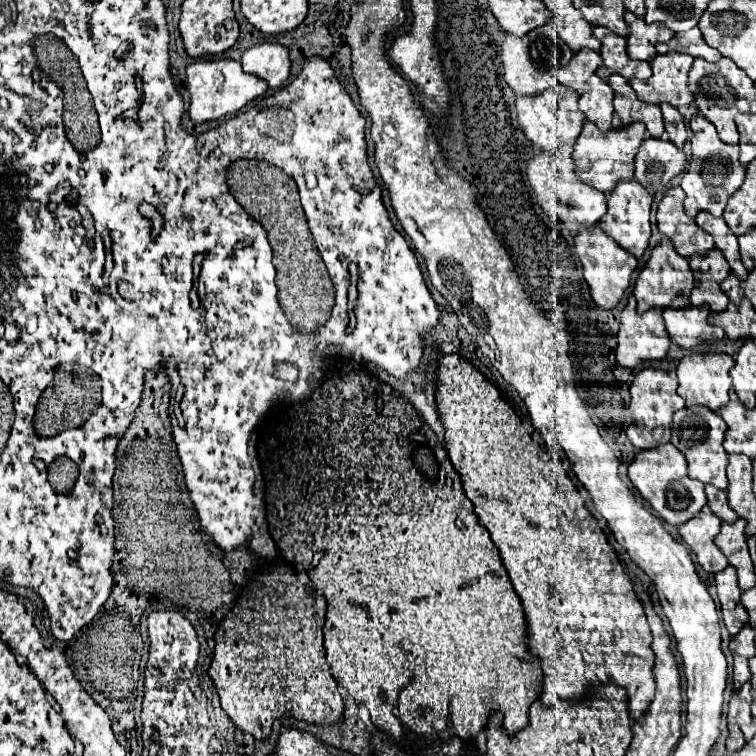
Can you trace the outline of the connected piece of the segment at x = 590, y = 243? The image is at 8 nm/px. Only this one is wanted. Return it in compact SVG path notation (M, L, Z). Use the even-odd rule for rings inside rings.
M598 226L592 230L582 230L576 236L576 254L582 262L584 278L590 286L590 294L592 294L592 300L596 302L596 306L606 308L606 310L618 306L626 288L630 286L632 272L638 268L638 260L632 258L632 254L624 252L616 242L612 242L612 238L608 238Z

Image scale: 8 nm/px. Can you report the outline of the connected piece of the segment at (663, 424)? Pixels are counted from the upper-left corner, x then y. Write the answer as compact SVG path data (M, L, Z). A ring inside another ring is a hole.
M644 368L634 376L634 382L630 384L630 396L632 396L630 414L634 422L630 424L630 428L626 428L626 434L638 450L650 450L670 440L672 414L684 408L684 400L678 396L676 388L678 388L678 382L664 370Z

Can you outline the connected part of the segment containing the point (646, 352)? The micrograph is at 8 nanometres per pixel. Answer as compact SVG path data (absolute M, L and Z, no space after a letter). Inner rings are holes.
M630 296L628 306L622 310L620 316L620 330L618 330L618 346L616 346L616 358L620 366L634 368L638 362L644 360L666 360L670 350L670 338L664 330L662 310L648 310L644 314L636 312L636 300Z

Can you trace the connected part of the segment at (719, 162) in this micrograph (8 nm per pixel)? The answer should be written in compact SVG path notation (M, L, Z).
M702 114L692 116L690 130L692 130L692 138L690 138L692 160L688 164L688 170L682 176L682 184L680 184L682 190L686 192L686 200L684 200L686 214L690 218L696 218L698 212L706 210L712 216L722 216L728 198L742 186L744 176L746 176L746 168L740 166L740 162L738 162L740 148L720 142L716 128Z

